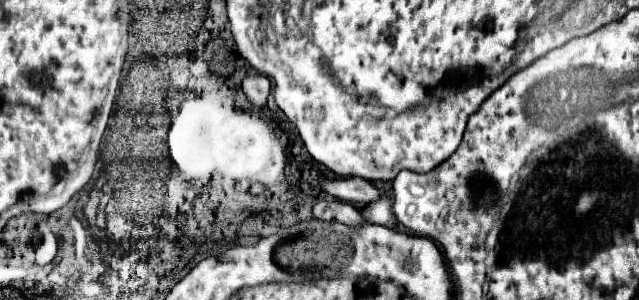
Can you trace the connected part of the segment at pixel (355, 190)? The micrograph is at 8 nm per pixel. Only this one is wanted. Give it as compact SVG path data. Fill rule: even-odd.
M335 178L335 180L325 180L323 190L329 192L331 196L343 200L343 202L375 202L379 198L379 190L363 178Z

